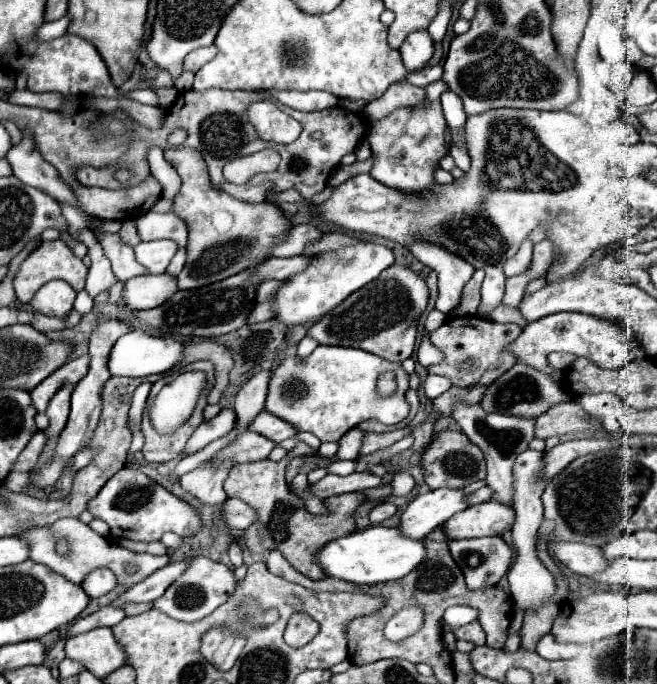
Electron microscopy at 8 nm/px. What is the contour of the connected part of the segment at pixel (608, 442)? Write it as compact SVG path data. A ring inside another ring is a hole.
M581 439L581 441L559 443L553 449L545 451L543 455L543 467L541 467L543 479L553 479L559 471L563 471L573 459L581 455L609 449L609 447L619 447L619 443L615 439Z

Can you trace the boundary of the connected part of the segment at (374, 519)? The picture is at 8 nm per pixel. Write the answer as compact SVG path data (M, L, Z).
M383 501L369 513L369 519L371 519L371 523L381 523L381 521L393 517L395 513L397 513L397 507L391 501Z

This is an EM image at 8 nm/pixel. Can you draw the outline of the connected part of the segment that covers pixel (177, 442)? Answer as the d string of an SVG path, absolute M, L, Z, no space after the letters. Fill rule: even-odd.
M199 403L193 411L193 415L171 435L161 435L155 431L155 427L151 427L151 421L147 417L147 411L143 413L143 435L145 435L145 445L143 445L143 455L149 463L165 463L171 459L177 459L181 455L181 447L185 447L187 439L191 437L191 433L195 431L197 423L203 421L203 407L205 403Z

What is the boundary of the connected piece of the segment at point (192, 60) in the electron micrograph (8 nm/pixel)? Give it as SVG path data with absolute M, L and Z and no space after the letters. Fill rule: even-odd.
M215 45L189 53L189 55L185 57L185 61L183 61L183 71L195 73L199 67L203 67L207 61L211 61L211 57L213 57L215 53L217 53L217 47L215 47Z

